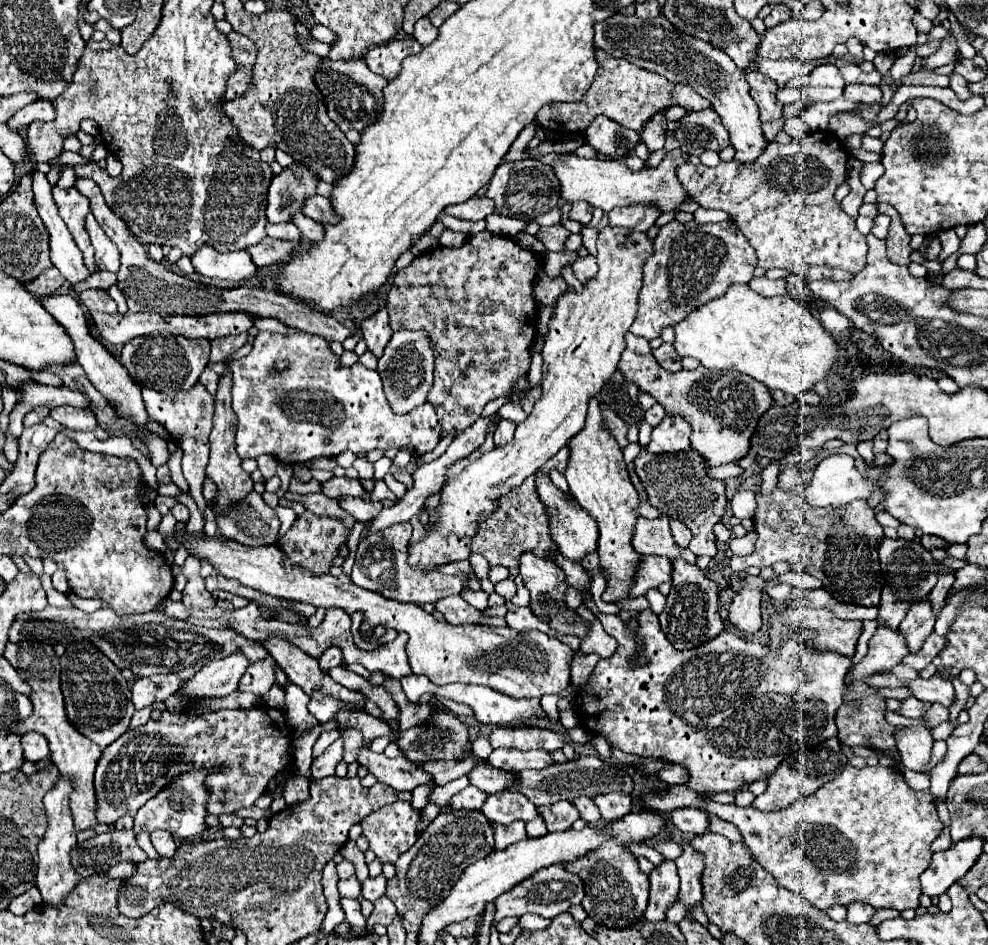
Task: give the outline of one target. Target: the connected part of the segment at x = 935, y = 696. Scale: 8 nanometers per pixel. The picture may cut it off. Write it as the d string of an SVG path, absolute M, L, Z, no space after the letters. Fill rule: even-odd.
M934 675L928 681L918 677L916 681L910 681L910 689L916 699L926 703L940 703L944 707L950 707L956 701L956 691L950 681Z

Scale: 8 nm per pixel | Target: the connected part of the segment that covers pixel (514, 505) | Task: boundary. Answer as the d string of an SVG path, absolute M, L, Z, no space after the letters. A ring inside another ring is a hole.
M522 485L518 489L512 489L506 497L502 497L502 501L498 501L498 509L494 509L494 513L490 513L490 517L482 517L482 525L478 525L478 537L474 537L474 541L472 541L472 551L484 555L490 565L504 565L508 569L518 569L520 555L526 551L542 555L548 561L552 561L550 551L554 555L560 555L558 547L550 539L550 513L548 513L546 505L542 505L540 497L530 497L530 491L522 491Z

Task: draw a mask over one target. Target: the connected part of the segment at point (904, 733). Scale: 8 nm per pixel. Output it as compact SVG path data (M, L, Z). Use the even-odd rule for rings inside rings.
M900 727L898 731L898 751L902 755L902 765L910 771L926 771L932 757L934 739L928 727Z

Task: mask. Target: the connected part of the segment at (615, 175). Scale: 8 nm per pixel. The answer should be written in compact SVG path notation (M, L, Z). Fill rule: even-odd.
M680 148L666 153L664 161L656 169L640 169L632 171L624 161L618 159L580 159L576 155L566 155L556 161L552 167L562 185L562 201L588 201L592 207L600 207L602 211L612 211L612 207L628 207L628 205L654 205L662 213L678 211L678 207L690 201L686 189L676 177L676 167L686 162Z

